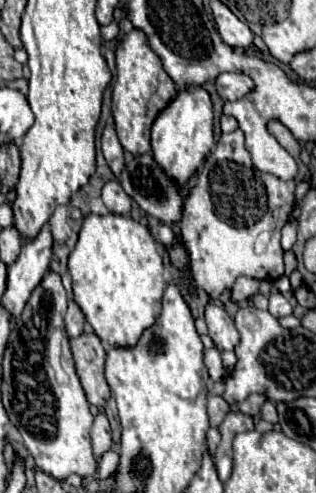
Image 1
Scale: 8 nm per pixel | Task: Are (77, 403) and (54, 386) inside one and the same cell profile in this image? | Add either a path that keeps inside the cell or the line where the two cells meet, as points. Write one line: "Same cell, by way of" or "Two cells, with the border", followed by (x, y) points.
Same cell, by way of (67, 393)

